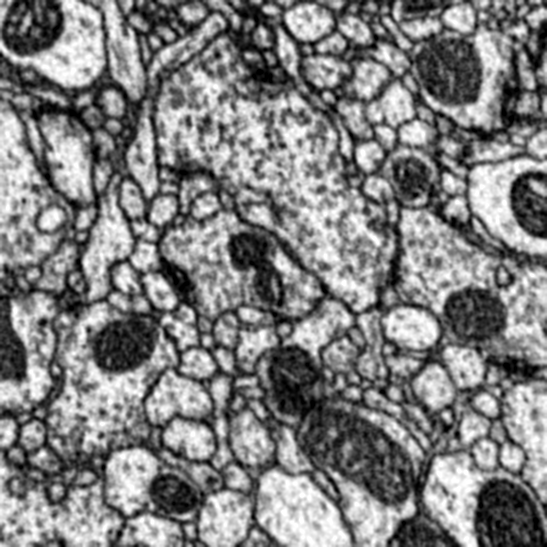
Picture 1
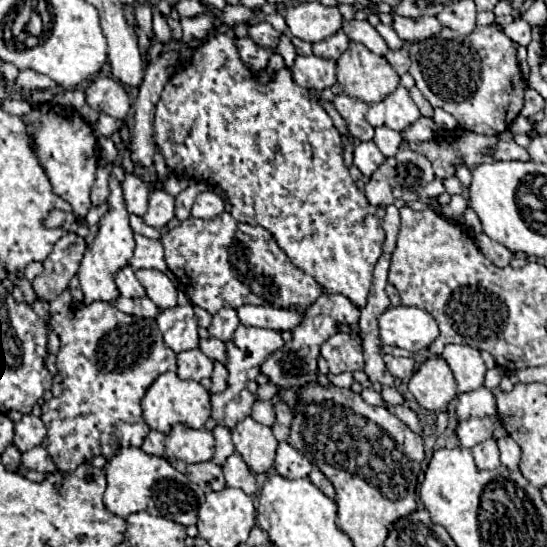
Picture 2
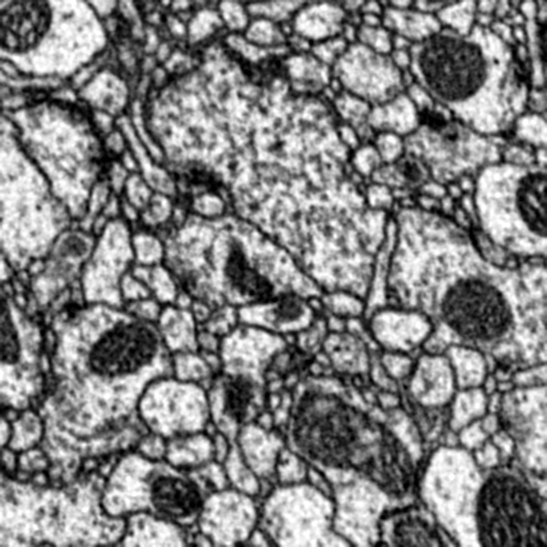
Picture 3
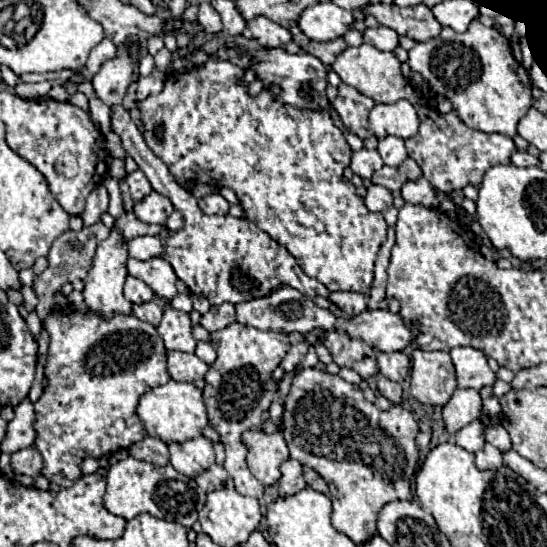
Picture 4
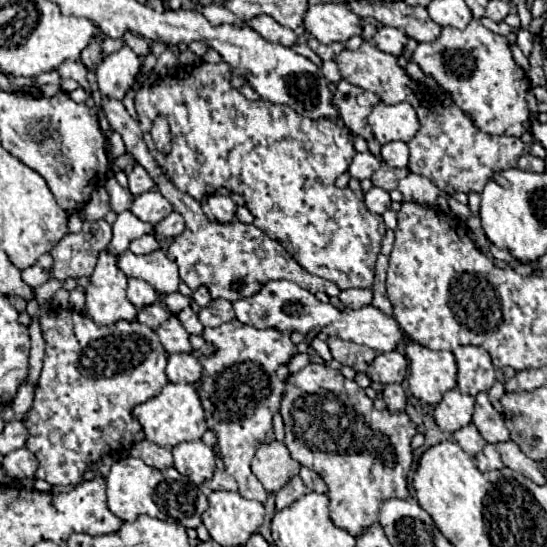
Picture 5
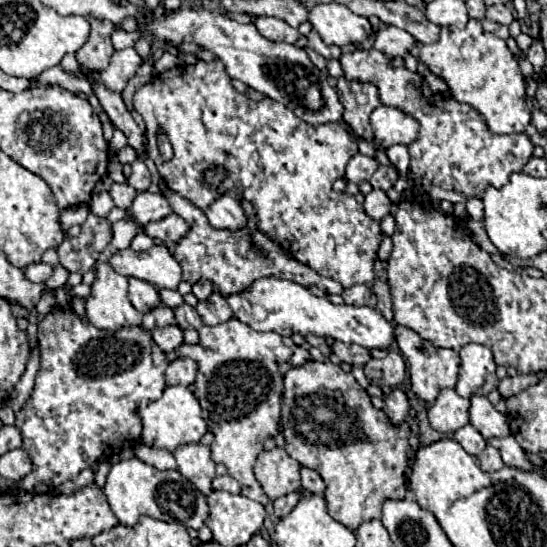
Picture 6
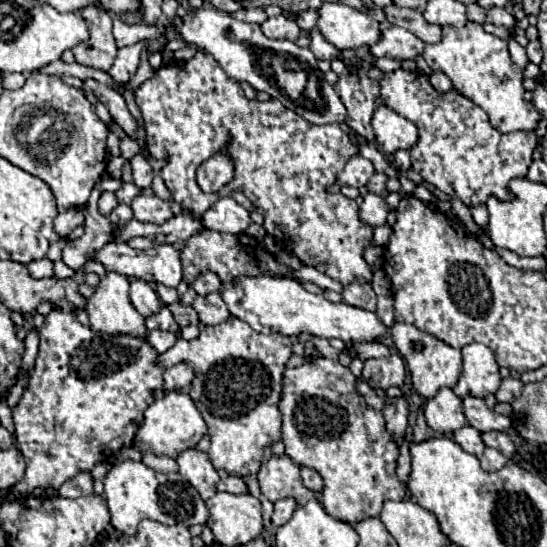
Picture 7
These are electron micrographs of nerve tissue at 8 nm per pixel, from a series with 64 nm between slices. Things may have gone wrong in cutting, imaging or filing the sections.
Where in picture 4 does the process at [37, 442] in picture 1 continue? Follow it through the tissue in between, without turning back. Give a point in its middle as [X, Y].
[21, 434]

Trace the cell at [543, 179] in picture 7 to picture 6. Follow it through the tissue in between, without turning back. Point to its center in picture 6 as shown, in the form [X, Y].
[537, 167]

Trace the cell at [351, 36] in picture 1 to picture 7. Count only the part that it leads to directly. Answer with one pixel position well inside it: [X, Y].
[398, 43]

